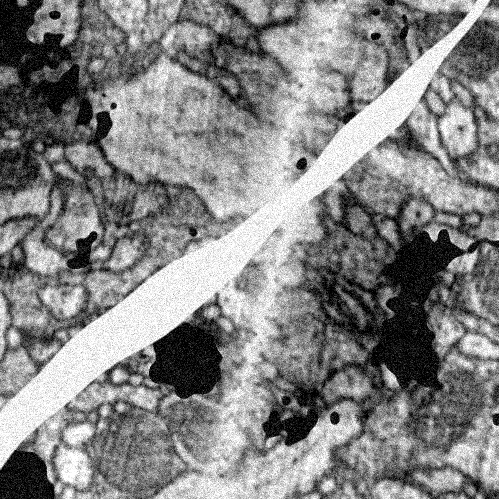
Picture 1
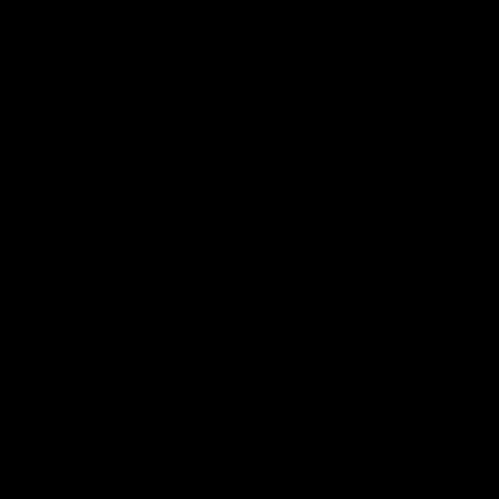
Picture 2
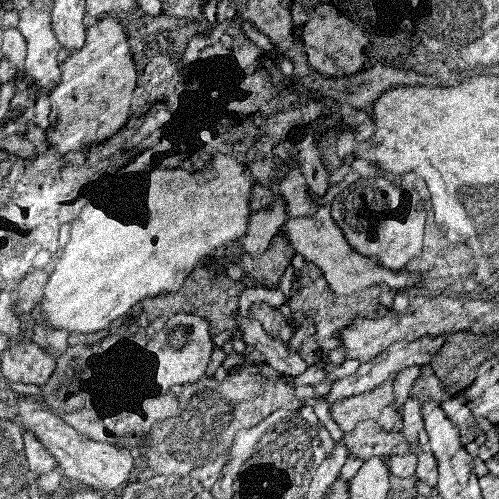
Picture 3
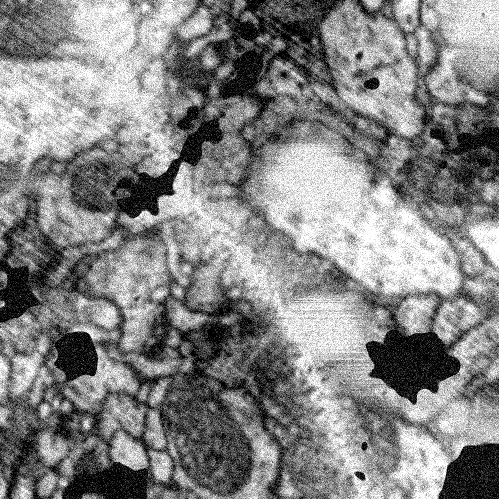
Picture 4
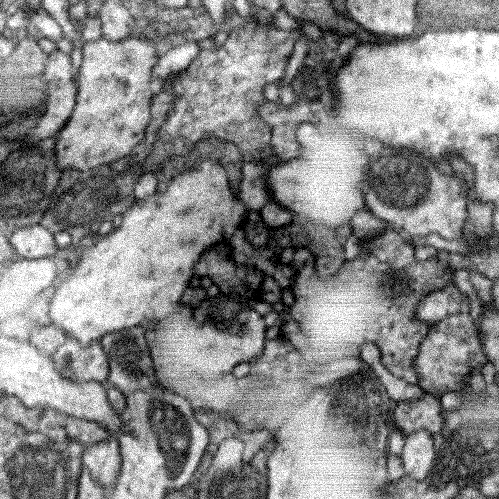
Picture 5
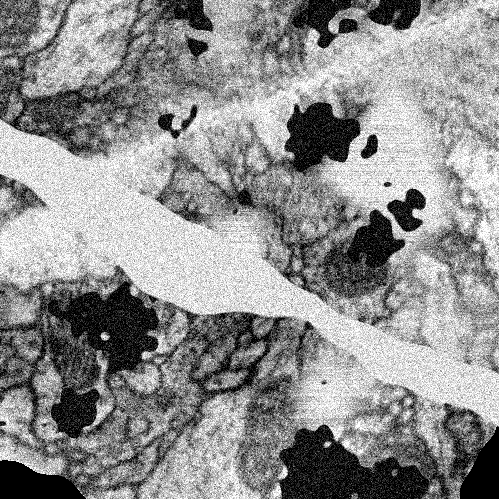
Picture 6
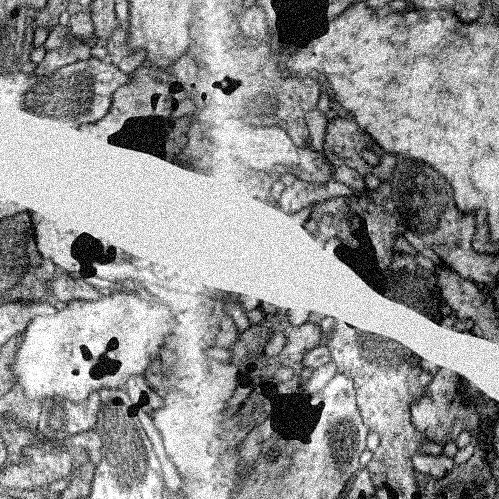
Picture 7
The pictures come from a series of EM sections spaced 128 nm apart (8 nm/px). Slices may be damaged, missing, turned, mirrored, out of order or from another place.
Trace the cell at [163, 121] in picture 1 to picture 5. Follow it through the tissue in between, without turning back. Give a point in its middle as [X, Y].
[140, 272]

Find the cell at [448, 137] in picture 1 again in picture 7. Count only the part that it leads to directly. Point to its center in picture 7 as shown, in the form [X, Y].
[70, 288]

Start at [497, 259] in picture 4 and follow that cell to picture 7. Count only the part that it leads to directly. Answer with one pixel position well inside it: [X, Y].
[5, 320]

